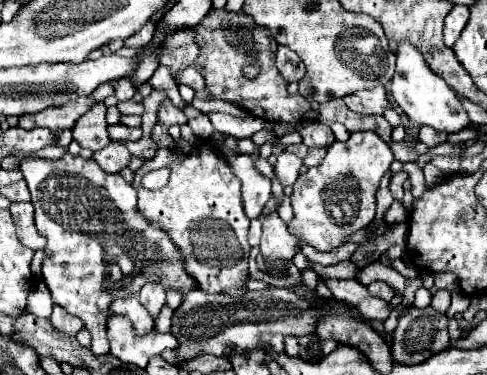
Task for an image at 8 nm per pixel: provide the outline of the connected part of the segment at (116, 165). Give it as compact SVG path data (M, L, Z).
M111 142L107 148L99 150L93 154L93 160L105 170L105 172L121 172L125 166L131 162L131 152L129 150L117 150L117 142Z

